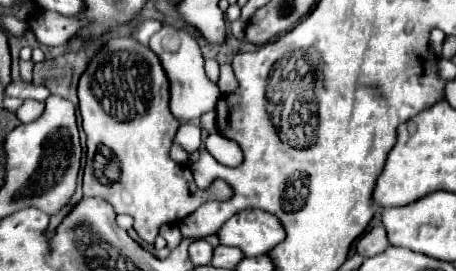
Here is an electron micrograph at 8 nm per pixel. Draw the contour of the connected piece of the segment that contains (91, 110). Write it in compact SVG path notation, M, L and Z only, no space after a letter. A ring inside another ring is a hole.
M127 36L127 38L109 38L109 40L105 40L105 42L101 42L99 52L89 60L85 72L83 72L81 78L79 78L77 94L79 94L79 110L81 110L81 118L83 118L83 130L85 130L85 134L87 134L87 164L85 164L85 172L83 172L83 194L85 194L85 196L91 196L91 198L103 198L103 200L107 200L107 202L113 206L113 210L115 210L117 214L129 214L129 216L133 216L133 218L135 218L135 230L137 230L137 234L139 234L145 242L153 244L155 236L159 234L159 226L161 226L161 224L165 224L165 222L177 224L177 222L181 222L185 216L189 216L191 212L195 212L201 204L205 204L205 202L209 202L209 200L221 200L221 202L223 202L223 200L229 200L229 198L233 196L231 186L223 182L221 186L207 190L207 192L205 192L205 198L203 198L203 196L201 196L201 190L199 190L199 188L195 186L195 182L191 180L189 170L187 170L185 166L181 166L181 164L177 164L177 162L173 162L173 160L169 158L171 140L173 140L173 136L175 136L175 132L177 132L177 128L179 128L179 122L175 122L175 118L173 118L171 112L169 112L169 78L167 78L167 74L165 74L165 70L163 70L163 66L161 66L159 56L157 56L149 46L143 46L143 44L139 44L137 40L133 40L133 38L129 38L129 36Z

